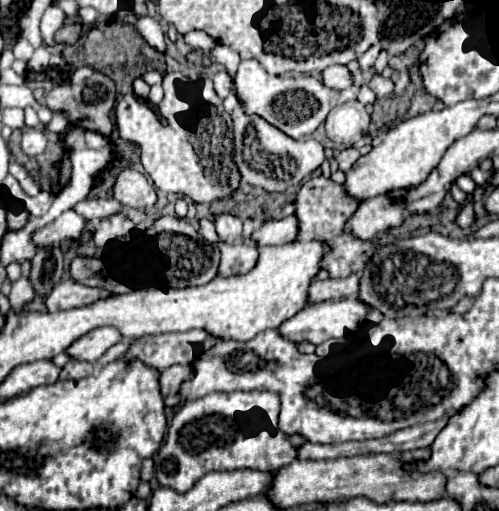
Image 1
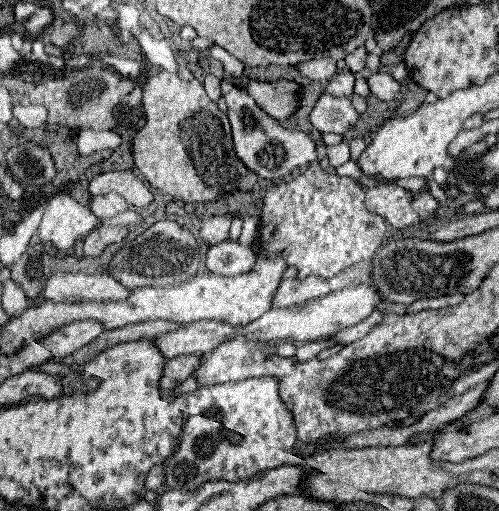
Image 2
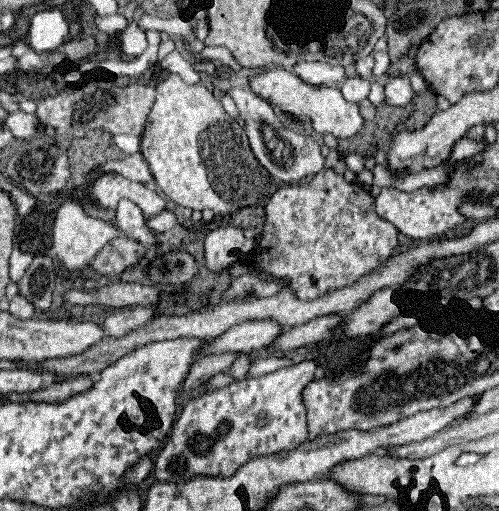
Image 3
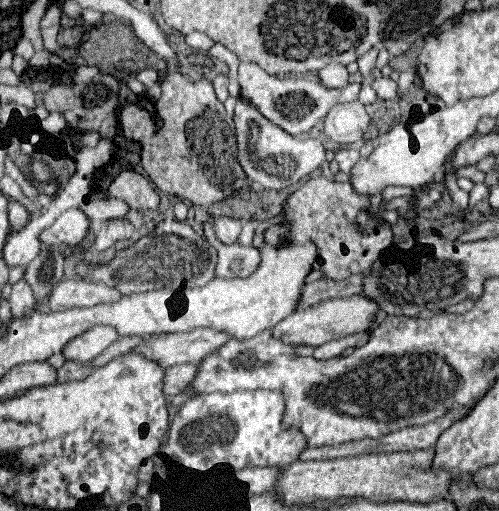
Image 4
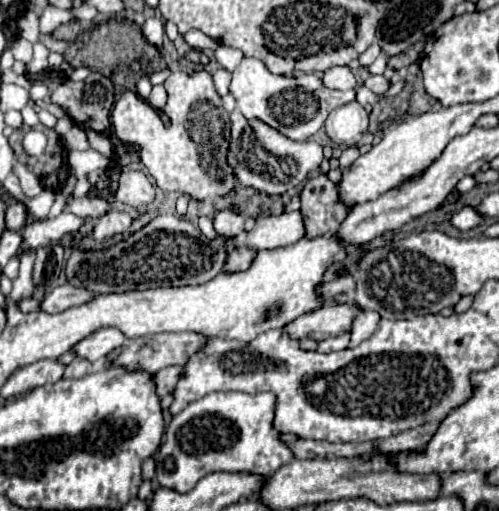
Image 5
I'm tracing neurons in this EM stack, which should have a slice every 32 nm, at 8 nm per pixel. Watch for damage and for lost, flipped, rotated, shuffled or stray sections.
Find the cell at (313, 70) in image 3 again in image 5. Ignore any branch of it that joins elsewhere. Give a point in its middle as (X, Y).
(341, 78)

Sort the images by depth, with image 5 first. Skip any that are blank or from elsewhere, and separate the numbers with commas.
5, 1, 4, 2, 3

